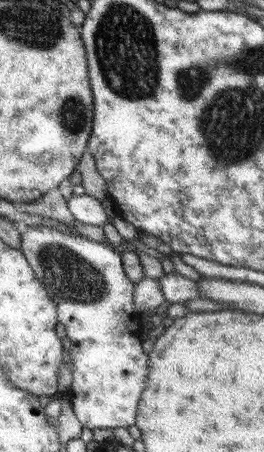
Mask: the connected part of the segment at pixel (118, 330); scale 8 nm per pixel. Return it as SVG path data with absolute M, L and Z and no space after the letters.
M44 225L26 227L26 230L23 234L20 234L20 251L22 255L26 258L26 261L29 263L29 266L36 273L38 280L42 281L46 285L46 291L48 295L54 301L56 305L56 311L58 311L57 319L60 321L60 324L64 324L66 330L66 336L70 338L70 354L72 358L72 383L70 388L62 394L61 398L68 399L71 402L72 410L74 414L78 417L78 420L86 428L128 428L136 422L136 412L138 410L138 404L141 400L141 394L146 388L146 380L148 380L148 352L144 350L142 346L141 331L143 330L143 325L141 323L142 313L136 311L134 307L134 284L135 282L130 280L130 277L126 275L124 269L121 254L115 252L112 247L105 245L103 243L94 242L88 240L86 237L70 235L53 227L47 227Z

